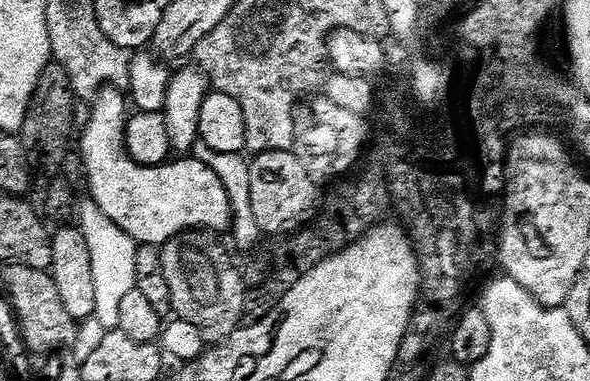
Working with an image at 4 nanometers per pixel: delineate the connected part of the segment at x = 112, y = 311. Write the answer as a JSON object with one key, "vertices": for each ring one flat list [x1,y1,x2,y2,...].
{"vertices":[[90,199,78,204,79,228,89,244,90,263,93,265,93,281,96,288,96,308,94,320,105,331,119,328,119,308,127,294,136,288,136,267,138,242,119,227]]}

